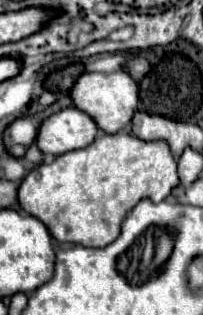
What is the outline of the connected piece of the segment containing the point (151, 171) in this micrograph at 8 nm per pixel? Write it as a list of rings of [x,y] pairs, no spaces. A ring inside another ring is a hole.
[[[128,132],[100,134],[90,146],[34,168],[18,188],[18,202],[28,214],[40,218],[58,242],[108,246],[136,202],[142,198],[162,202],[176,186],[180,186],[176,160],[166,142],[146,142]]]

